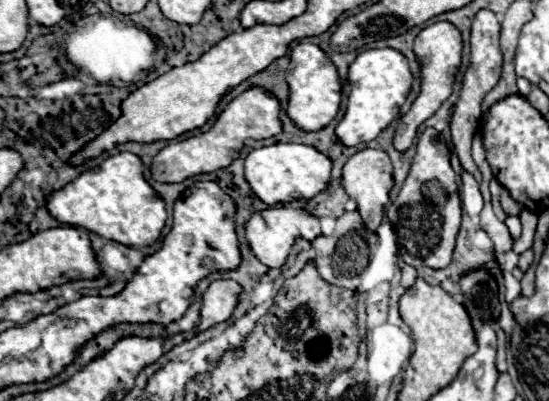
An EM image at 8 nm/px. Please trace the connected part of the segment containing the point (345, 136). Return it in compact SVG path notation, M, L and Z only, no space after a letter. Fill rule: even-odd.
M370 49L360 53L350 65L348 83L348 107L336 125L336 137L346 147L358 147L360 143L368 143L378 137L378 133L398 115L398 109L406 101L406 95L412 87L412 73L406 57L396 49Z

